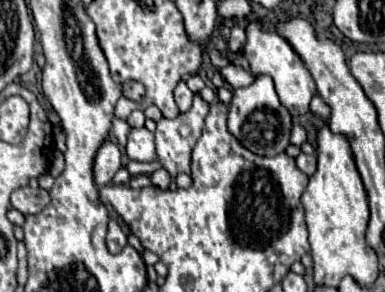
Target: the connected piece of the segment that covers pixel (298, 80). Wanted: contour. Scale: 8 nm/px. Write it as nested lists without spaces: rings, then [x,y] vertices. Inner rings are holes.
[[[247,24],[247,44],[243,48],[243,56],[247,58],[253,74],[269,74],[275,82],[275,90],[279,94],[281,104],[291,110],[291,114],[305,114],[309,110],[309,102],[315,96],[315,84],[301,58],[293,52],[293,48],[277,34],[259,28],[257,24]]]

